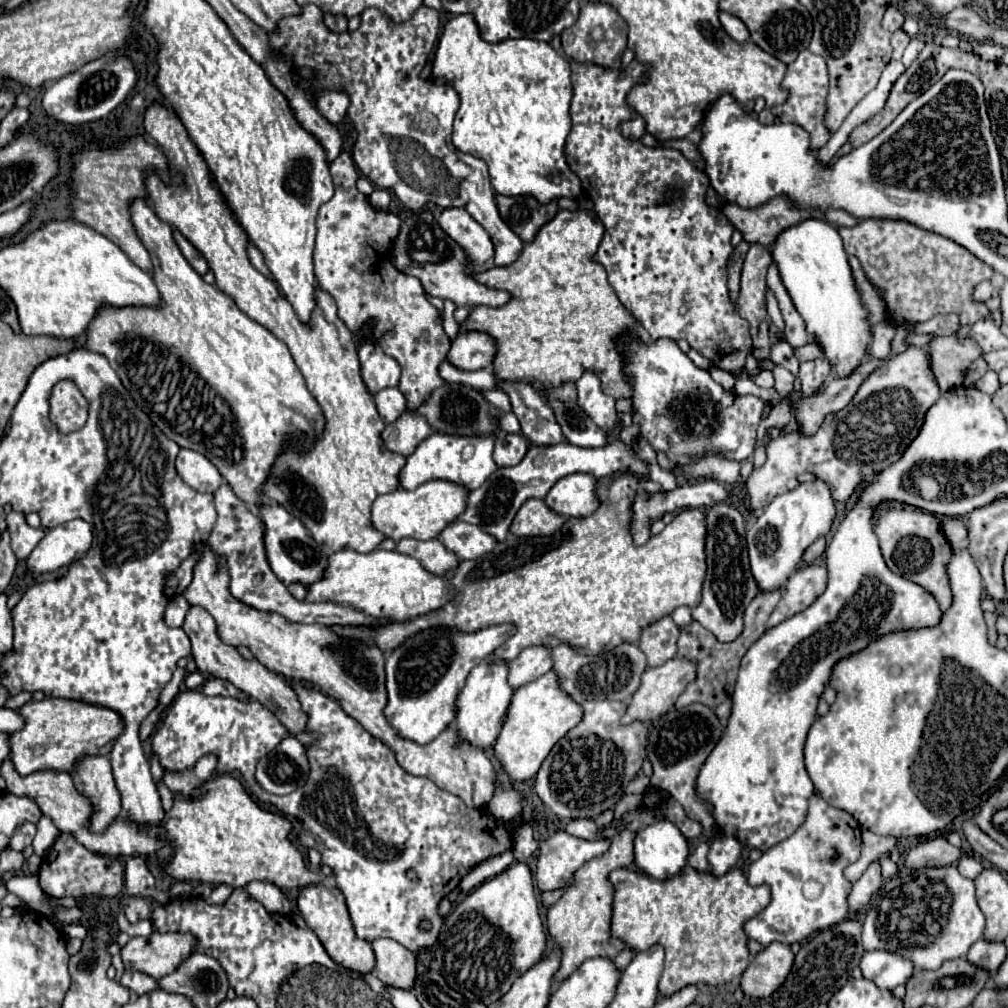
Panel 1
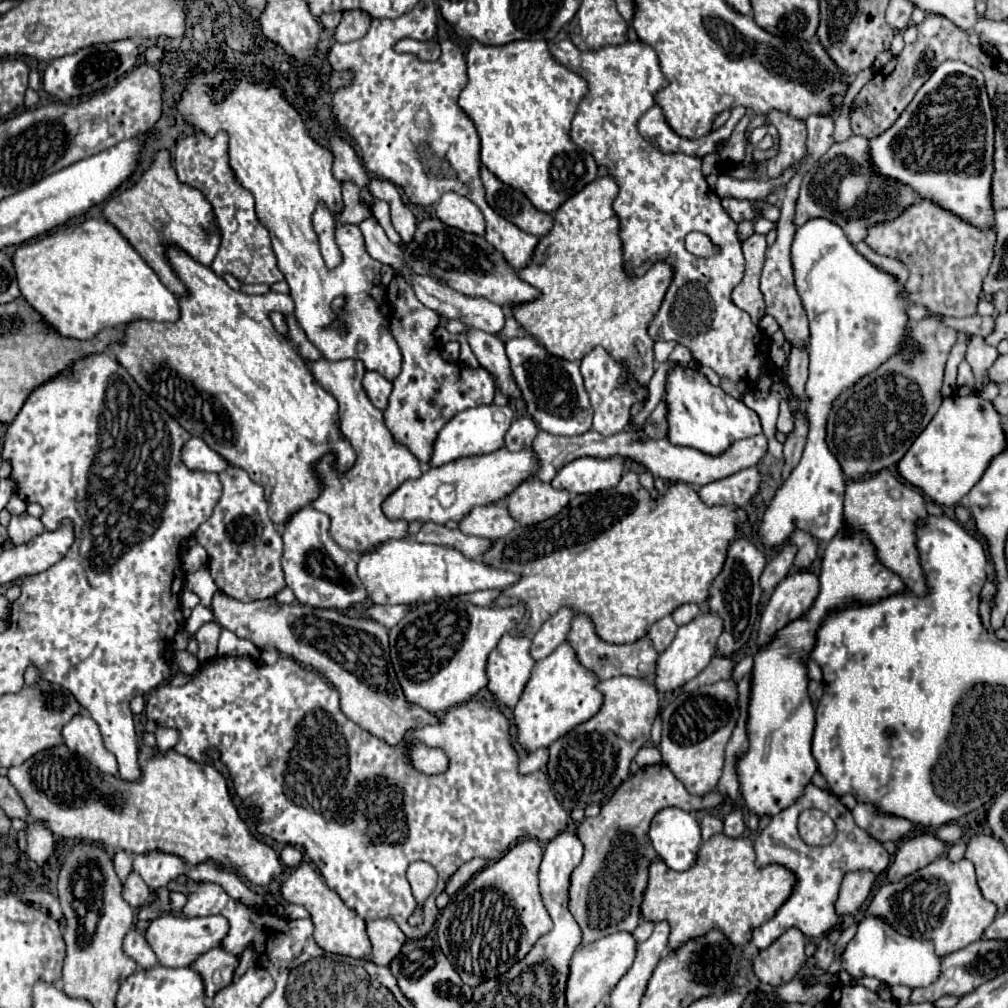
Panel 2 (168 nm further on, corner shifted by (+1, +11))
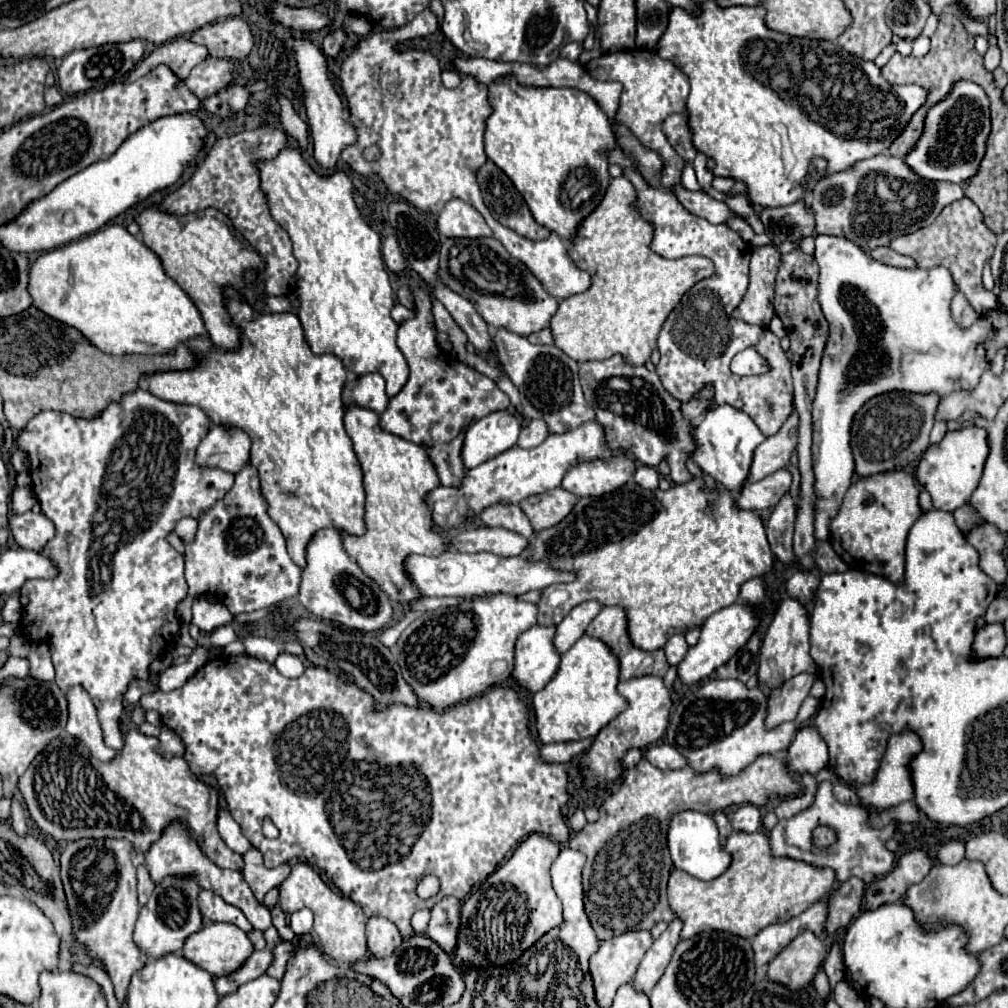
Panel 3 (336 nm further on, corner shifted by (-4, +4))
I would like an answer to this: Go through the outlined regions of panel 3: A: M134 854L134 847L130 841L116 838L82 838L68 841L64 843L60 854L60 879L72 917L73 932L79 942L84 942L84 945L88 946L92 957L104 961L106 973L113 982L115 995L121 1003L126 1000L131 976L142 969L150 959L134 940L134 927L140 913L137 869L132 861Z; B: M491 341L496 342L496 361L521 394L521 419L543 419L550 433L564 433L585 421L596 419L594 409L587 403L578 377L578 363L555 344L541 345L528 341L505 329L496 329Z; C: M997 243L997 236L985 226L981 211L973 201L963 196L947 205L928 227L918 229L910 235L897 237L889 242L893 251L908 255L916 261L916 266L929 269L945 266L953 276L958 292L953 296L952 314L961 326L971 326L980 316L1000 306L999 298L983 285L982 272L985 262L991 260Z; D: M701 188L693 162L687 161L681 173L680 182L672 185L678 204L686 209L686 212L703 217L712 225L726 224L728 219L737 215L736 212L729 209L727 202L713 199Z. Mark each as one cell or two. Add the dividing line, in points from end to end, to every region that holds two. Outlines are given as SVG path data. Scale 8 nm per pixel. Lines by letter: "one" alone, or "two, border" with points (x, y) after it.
A: one
B: one
C: two, border (958, 291), (960, 290), (964, 294), (969, 304), (980, 315)
D: two, border (680, 183), (690, 190), (701, 190)

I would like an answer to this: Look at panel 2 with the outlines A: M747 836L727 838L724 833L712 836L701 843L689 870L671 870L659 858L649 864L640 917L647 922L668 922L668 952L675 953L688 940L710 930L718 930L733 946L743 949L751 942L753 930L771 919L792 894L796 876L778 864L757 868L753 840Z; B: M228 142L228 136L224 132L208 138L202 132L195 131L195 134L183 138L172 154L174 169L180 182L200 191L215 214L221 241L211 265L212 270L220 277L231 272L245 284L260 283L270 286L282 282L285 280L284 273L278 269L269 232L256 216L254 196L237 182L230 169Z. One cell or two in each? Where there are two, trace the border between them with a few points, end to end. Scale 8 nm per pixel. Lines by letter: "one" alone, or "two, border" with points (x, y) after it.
A: one
B: one

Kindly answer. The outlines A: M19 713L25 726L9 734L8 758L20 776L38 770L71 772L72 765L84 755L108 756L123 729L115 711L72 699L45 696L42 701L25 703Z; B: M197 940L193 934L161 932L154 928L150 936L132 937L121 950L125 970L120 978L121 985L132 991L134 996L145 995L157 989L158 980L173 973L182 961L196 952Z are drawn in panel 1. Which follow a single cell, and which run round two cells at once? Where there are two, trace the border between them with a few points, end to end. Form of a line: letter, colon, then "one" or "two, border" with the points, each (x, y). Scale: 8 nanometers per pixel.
A: one
B: two, border (125, 968), (139, 970), (153, 976), (157, 980)

